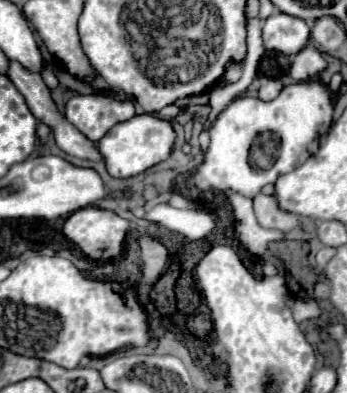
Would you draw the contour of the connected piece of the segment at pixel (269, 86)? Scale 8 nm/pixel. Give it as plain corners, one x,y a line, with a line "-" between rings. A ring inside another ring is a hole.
267,79
267,81
263,81
261,87
259,87
259,99
271,101
273,97
279,95
281,89
283,89
283,85
281,85
279,79

